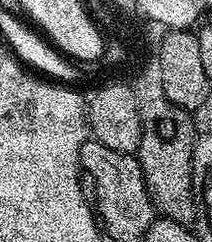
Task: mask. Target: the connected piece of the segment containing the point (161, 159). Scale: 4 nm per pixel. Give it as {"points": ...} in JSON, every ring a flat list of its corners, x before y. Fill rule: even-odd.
{"points":[[156,98,142,105,143,129,137,159,155,211,164,220,188,226,195,222,195,191,191,177,191,149,195,146,195,122,186,108]]}

